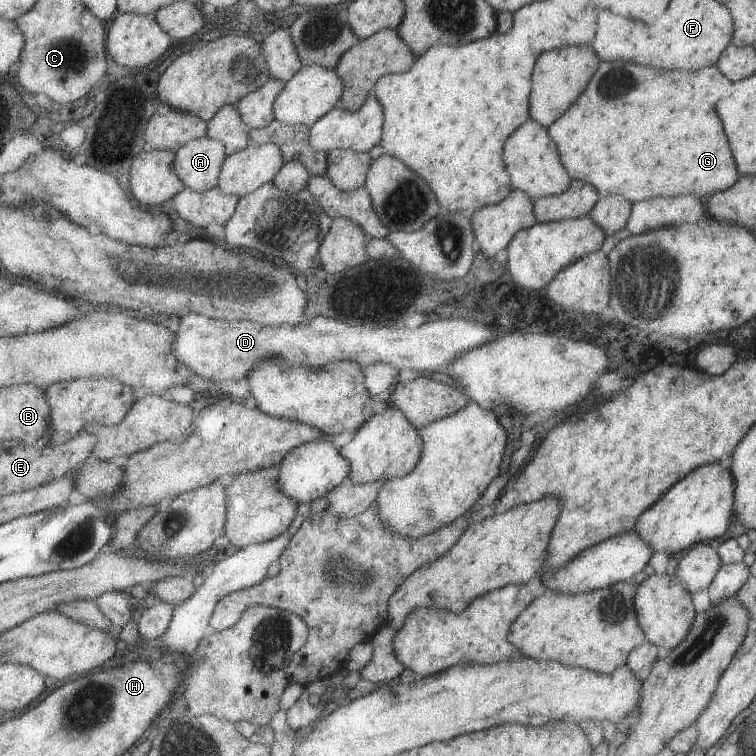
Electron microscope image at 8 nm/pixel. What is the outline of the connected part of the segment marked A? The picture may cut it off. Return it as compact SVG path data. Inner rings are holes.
M209 137L193 140L176 153L177 176L187 188L207 192L218 186L227 157L221 140Z

